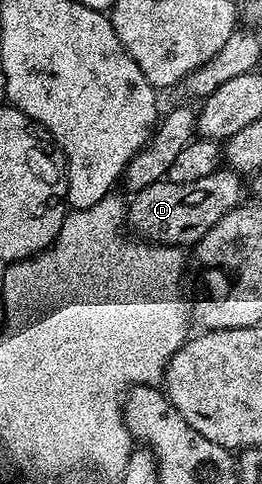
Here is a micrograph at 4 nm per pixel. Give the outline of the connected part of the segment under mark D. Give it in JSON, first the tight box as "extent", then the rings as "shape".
{"extent":[126,170,243,244],"shape":[[[217,170],[194,182],[172,182],[163,178],[152,182],[152,186],[144,186],[144,190],[133,197],[134,201],[129,201],[126,213],[129,231],[151,244],[197,244],[204,234],[208,234],[208,230],[212,230],[212,226],[216,226],[216,222],[220,222],[220,218],[224,218],[224,214],[243,203],[243,177],[233,170],[225,171]]]}

